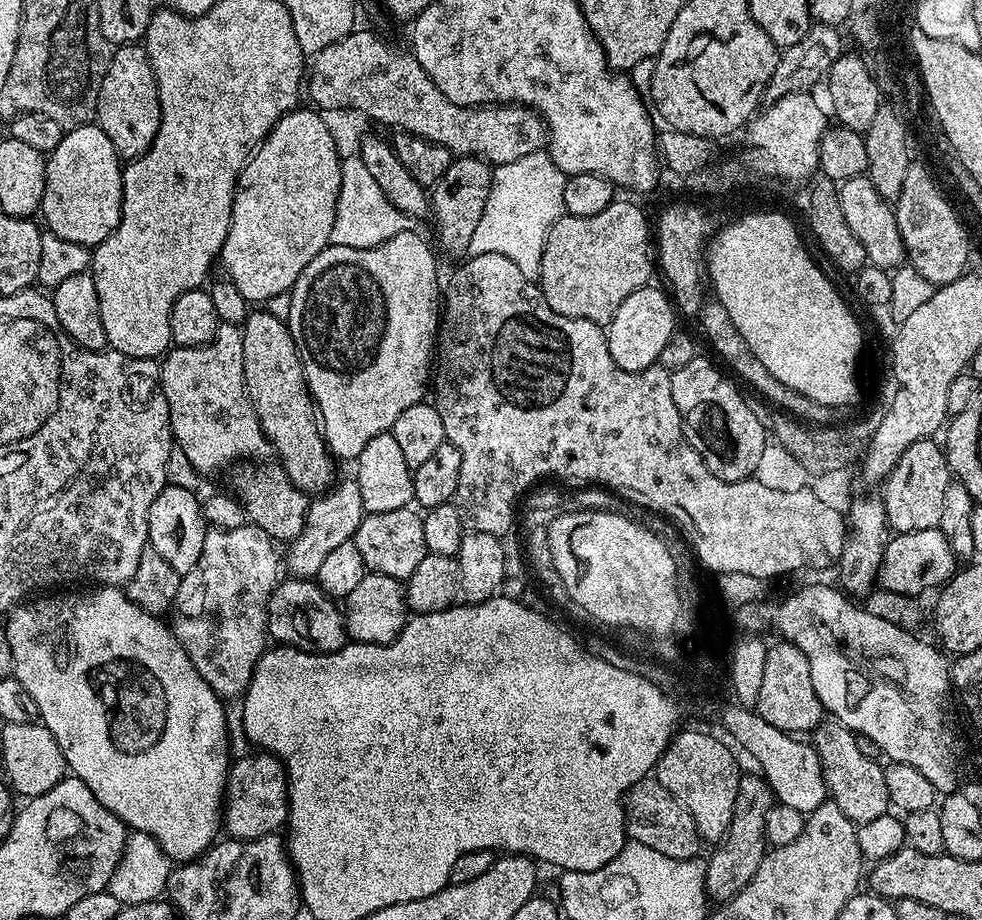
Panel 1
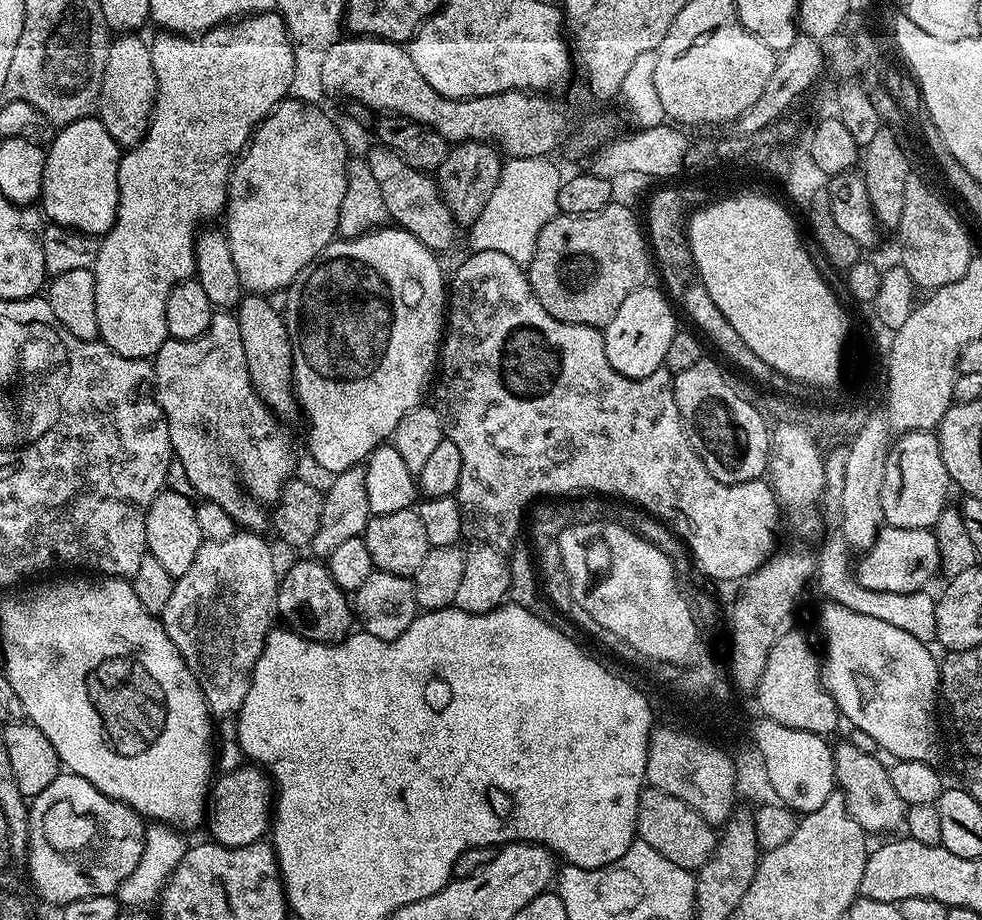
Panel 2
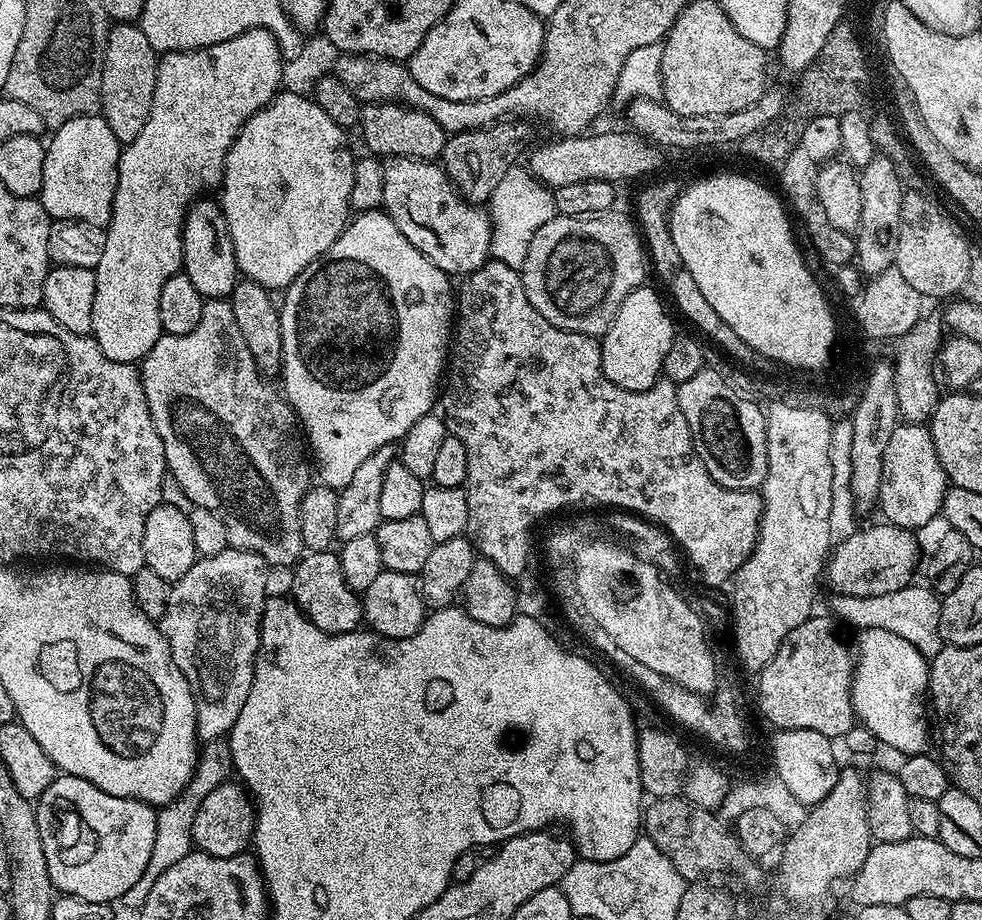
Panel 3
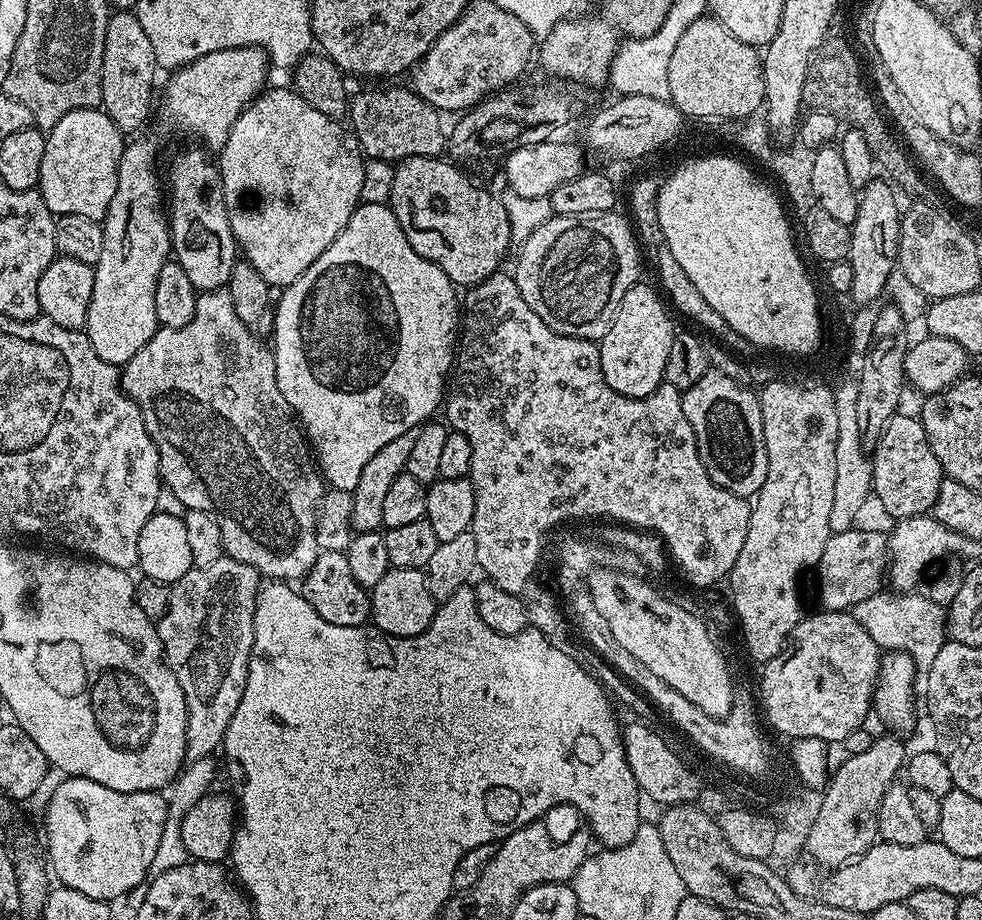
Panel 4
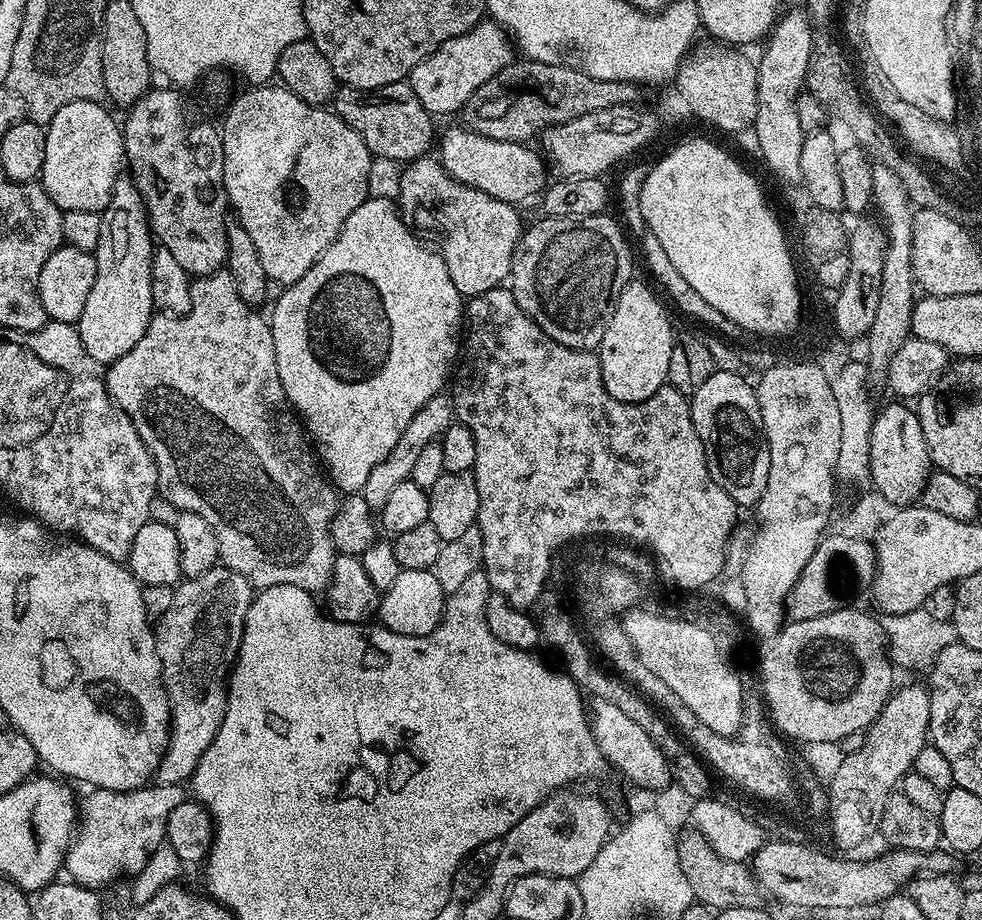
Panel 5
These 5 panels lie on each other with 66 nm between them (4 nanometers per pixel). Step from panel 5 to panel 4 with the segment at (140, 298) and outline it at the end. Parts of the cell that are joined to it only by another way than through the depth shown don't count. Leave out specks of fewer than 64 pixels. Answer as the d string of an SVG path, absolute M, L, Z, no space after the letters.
M132 138L125 143L124 153L118 162L118 190L110 198L108 213L103 218L102 258L95 264L94 294L90 294L90 310L86 335L94 354L106 362L123 366L154 338L157 330L154 314L154 285L158 283L158 270L169 263L172 256L172 239L168 229L166 196L162 191L162 176L156 173L156 144L152 140Z

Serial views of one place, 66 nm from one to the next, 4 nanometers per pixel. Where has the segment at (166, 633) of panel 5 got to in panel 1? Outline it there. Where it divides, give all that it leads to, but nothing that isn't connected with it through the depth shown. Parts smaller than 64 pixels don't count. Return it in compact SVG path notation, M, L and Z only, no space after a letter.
M251 522L238 526L236 530L209 527L204 534L198 562L194 562L189 572L181 575L178 594L170 609L170 627L186 650L190 662L194 662L194 670L198 670L210 690L222 698L243 697L248 691L248 683L252 681L256 663L264 655L269 643L268 603L282 576L282 560L276 557L276 548L266 530Z

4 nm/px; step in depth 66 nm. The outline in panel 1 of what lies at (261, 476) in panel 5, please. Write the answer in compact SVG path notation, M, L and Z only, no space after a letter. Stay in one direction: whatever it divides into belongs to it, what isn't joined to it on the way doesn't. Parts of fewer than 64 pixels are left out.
M222 324L208 344L190 346L189 348L173 347L159 361L160 389L166 394L170 410L170 426L175 445L180 446L190 458L190 462L202 477L209 478L219 468L237 462L256 462L269 455L268 436L262 430L258 418L248 401L248 392L244 389L244 371L242 370L242 331L235 324Z

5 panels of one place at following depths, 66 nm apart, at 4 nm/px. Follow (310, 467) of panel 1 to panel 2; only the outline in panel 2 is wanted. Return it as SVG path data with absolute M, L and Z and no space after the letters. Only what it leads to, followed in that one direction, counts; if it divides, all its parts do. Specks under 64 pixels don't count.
M245 294L234 309L238 330L242 334L242 350L246 350L246 370L250 370L250 382L266 407L277 417L292 416L298 412L296 389L292 382L292 343L288 333L288 321L274 306L267 295Z

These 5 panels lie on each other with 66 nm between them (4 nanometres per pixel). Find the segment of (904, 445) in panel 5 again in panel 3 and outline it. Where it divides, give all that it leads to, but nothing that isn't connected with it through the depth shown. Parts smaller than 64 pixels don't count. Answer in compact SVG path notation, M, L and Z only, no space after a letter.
M924 422L897 423L882 458L878 508L884 511L883 519L887 523L897 524L899 528L924 528L935 516L941 515L944 495L949 487L950 481L942 470L938 450L934 450L931 427Z

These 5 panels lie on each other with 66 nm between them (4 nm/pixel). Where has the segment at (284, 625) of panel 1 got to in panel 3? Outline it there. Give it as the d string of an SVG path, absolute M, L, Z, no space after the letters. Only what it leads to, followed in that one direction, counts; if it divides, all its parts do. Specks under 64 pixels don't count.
M335 551L308 552L301 555L292 576L290 599L300 607L318 630L326 634L346 634L357 631L364 624L364 602L361 593L355 592L342 574L342 562Z

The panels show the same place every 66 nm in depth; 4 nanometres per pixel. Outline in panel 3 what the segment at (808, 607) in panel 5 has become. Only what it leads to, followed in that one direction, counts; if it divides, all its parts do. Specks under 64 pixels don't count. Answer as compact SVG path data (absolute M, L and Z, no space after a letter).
M879 523L873 528L861 527L831 551L826 565L826 578L832 582L837 593L869 598L902 590L913 583L912 575L920 560L920 548L912 537L915 535L909 529L899 528L897 524Z

